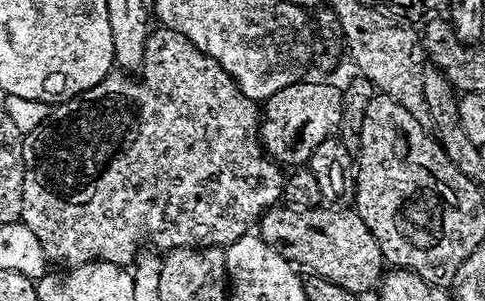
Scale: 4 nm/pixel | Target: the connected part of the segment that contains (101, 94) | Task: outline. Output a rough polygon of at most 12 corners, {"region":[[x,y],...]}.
{"region":[[147,37],[23,140],[48,263],[226,248],[282,199],[256,99]]}

